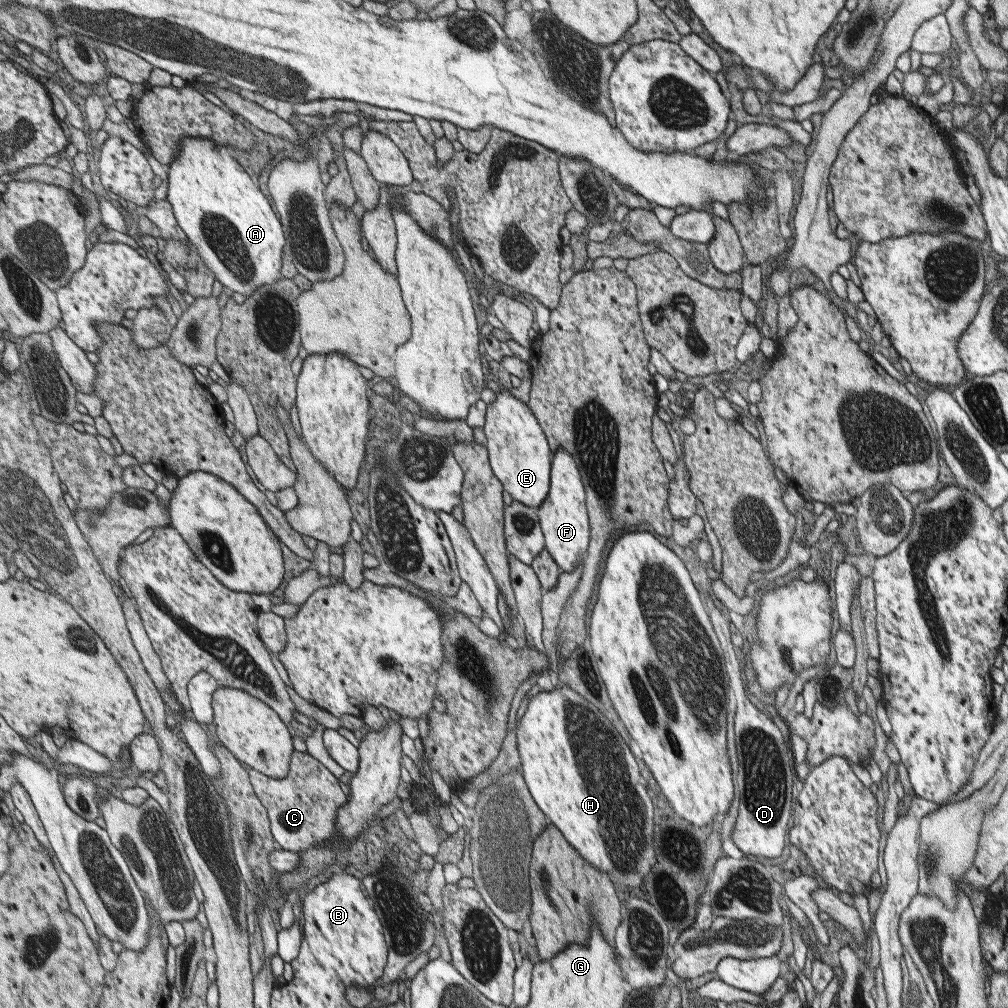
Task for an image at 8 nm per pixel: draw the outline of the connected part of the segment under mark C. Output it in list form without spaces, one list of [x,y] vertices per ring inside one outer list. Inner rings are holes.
[[[294,752],[291,772],[282,779],[267,776],[251,767],[252,785],[267,807],[272,820],[272,833],[283,848],[298,853],[323,845],[339,845],[342,851],[349,849],[349,844],[338,836],[336,820],[339,810],[349,802],[349,796],[343,792],[337,778],[306,752]]]

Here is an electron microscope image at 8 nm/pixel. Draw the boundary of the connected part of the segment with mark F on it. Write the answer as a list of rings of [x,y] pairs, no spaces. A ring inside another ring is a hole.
[[[563,450],[552,453],[547,497],[538,507],[538,522],[545,535],[545,551],[565,573],[582,566],[589,538],[589,512],[582,484],[583,470],[579,470],[573,458],[575,456],[569,456]]]

